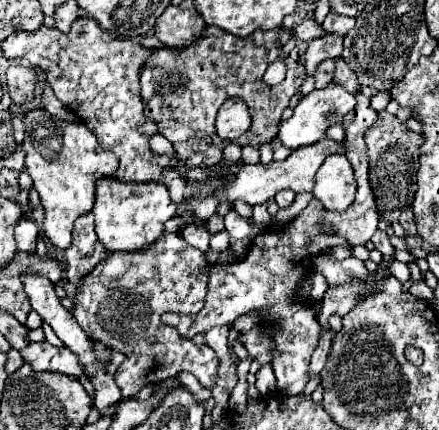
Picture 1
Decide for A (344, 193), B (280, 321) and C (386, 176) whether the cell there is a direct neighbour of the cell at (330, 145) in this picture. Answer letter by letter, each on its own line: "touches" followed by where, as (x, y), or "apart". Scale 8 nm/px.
A: touches (322, 164)
B: touches (345, 147)
C: apart

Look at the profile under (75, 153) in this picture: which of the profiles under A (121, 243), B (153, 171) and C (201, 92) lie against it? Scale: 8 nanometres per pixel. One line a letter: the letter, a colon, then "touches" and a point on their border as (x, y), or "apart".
A: touches (95, 189)
B: touches (102, 145)
C: apart

